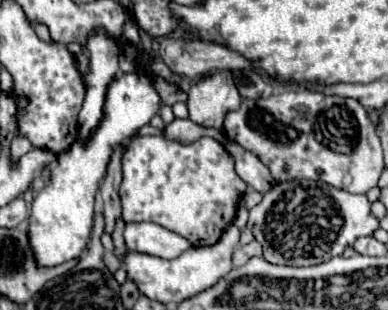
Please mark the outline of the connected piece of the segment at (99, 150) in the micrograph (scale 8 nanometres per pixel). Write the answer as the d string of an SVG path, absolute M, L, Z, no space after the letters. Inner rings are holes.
M122 73L108 85L102 111L104 117L88 139L78 139L70 149L58 153L58 165L52 169L50 181L34 197L28 237L38 265L54 267L78 259L88 247L94 221L94 197L106 175L110 157L124 139L132 137L160 111L160 97L152 87L150 77L144 73Z

